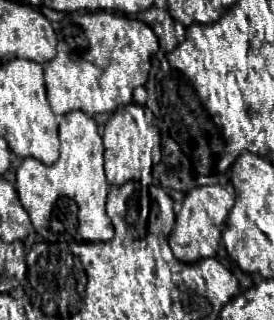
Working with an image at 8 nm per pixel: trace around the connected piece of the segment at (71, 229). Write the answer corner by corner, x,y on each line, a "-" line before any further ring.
81,111
55,115
59,157
53,165
43,165
35,159
23,159
17,169
17,195
25,207
35,231
49,243
99,243
111,241
115,229
106,213
106,200
111,185
103,171
104,129
97,128
92,117

